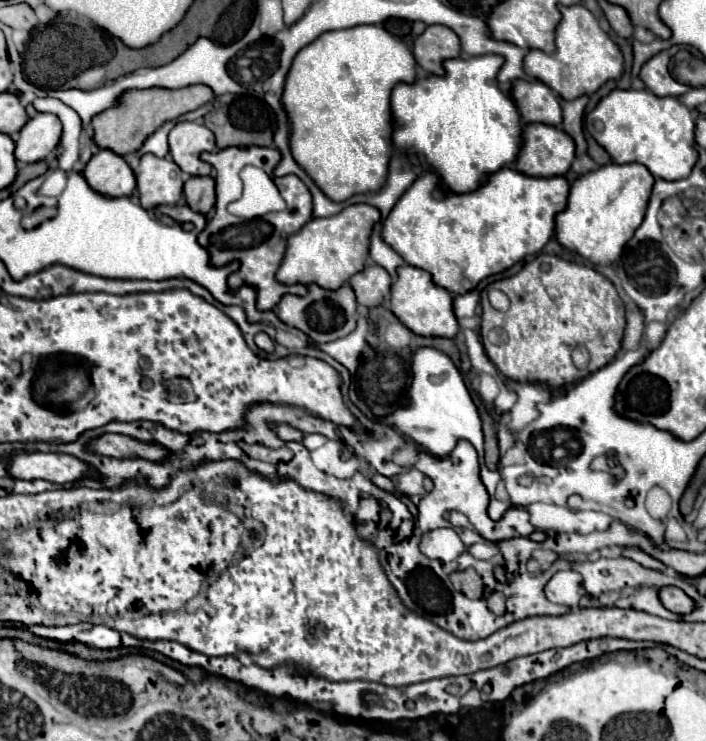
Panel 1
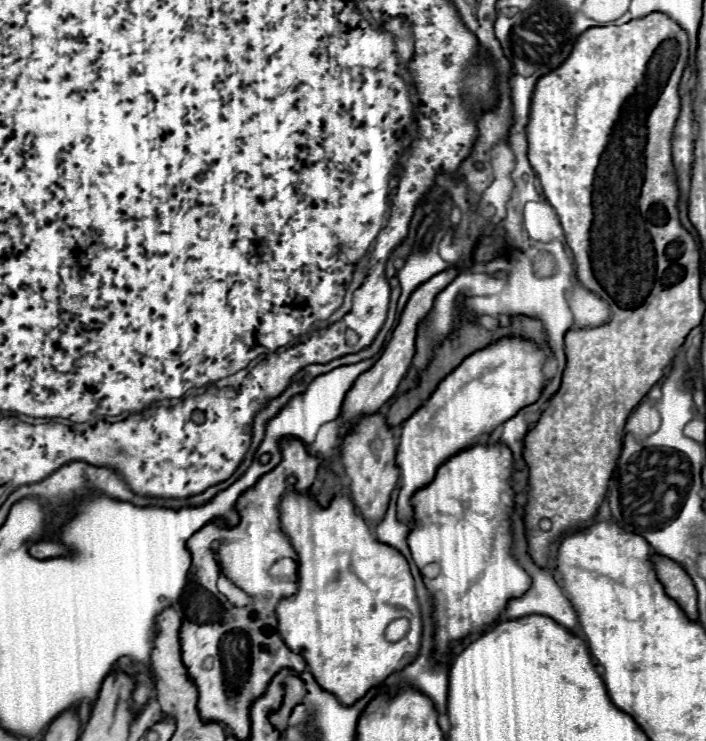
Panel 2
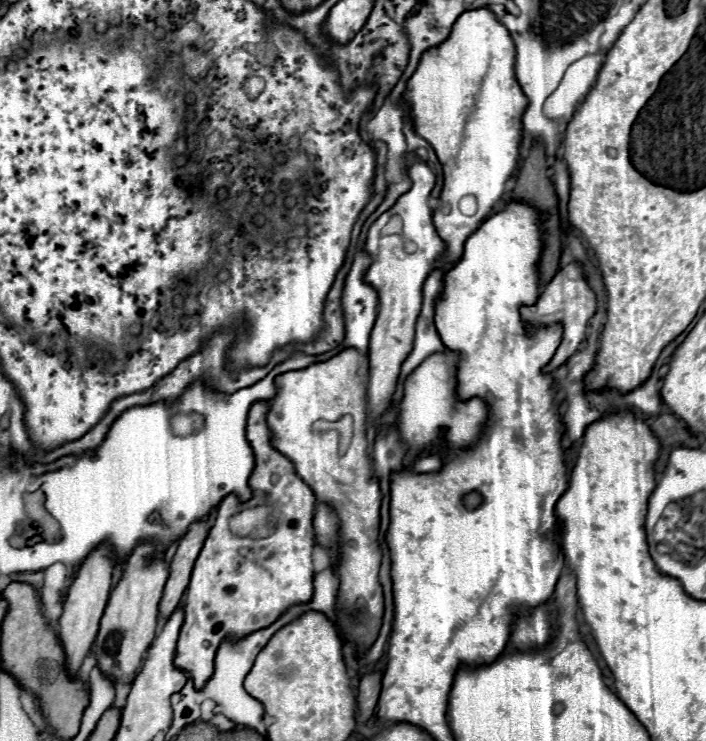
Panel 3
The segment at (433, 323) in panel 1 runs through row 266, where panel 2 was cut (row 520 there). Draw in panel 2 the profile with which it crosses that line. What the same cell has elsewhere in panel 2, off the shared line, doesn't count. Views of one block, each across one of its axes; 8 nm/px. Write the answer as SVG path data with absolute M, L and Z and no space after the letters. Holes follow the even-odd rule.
M502 338L500 342L474 352L464 360L452 374L448 374L440 386L434 390L430 400L416 412L412 414L404 424L402 424L402 452L398 446L396 454L396 466L400 468L400 496L398 496L398 516L404 524L414 522L414 508L412 508L412 496L430 484L434 480L436 470L454 454L460 450L466 450L474 444L478 444L480 436L492 434L498 426L502 426L506 420L510 420L518 410L534 404L544 388L544 372L542 366L546 364L548 354L544 348L538 348L532 342L526 342L522 338Z

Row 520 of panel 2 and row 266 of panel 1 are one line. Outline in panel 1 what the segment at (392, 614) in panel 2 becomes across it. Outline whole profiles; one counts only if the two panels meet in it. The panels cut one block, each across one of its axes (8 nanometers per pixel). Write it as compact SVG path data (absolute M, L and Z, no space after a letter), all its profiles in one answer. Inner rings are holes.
M352 204L330 218L312 218L298 234L288 238L284 262L276 272L280 284L318 284L326 290L338 290L350 276L364 270L368 258L372 226L380 220L380 212L368 204Z

